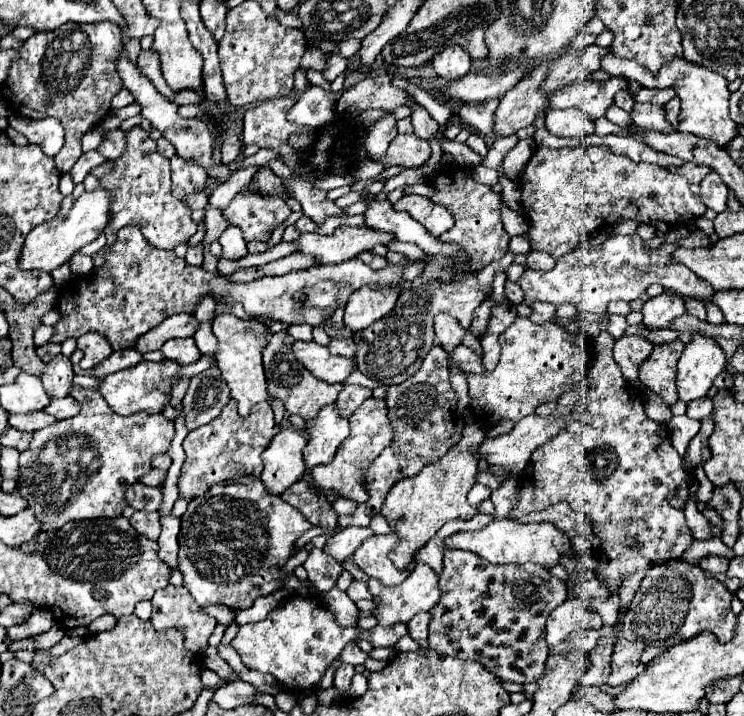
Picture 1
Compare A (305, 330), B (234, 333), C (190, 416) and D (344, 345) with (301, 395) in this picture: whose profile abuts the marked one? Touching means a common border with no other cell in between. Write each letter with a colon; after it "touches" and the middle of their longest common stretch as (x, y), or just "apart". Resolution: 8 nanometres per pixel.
A: touches (290, 335)
B: touches (262, 352)
C: apart
D: apart

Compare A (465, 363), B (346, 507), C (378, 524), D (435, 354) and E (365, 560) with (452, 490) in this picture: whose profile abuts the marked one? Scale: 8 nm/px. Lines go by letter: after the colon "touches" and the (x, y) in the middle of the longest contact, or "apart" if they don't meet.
A: apart
B: apart
C: touches (386, 520)
D: touches (422, 468)
E: touches (393, 549)

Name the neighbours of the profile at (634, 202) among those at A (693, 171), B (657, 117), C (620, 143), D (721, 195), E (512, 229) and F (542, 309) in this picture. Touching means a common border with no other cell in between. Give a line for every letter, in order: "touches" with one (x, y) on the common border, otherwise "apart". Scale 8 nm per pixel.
A: touches (681, 176)
B: apart
C: touches (627, 156)
D: touches (701, 200)
E: touches (526, 220)
F: apart

